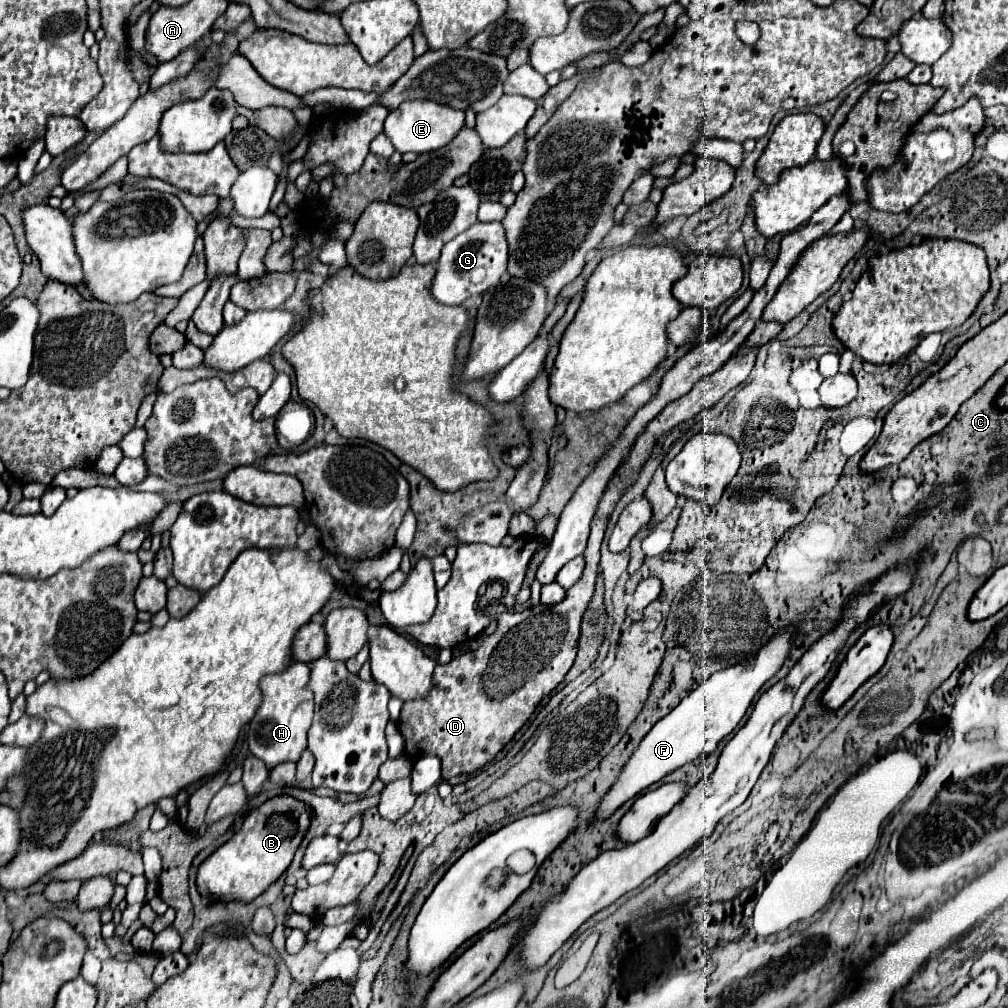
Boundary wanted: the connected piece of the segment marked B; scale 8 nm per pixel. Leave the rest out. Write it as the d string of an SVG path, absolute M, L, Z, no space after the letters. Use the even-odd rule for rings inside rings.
M279 795L253 809L241 829L223 843L209 859L205 859L197 873L197 891L215 901L241 901L251 903L267 891L291 865L309 829L309 809L305 803L291 795Z

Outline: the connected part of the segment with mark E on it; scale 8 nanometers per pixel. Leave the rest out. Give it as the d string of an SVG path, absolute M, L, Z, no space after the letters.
M409 101L409 103L403 103L399 109L389 111L385 119L385 135L393 143L395 151L399 151L401 155L403 153L421 155L421 153L437 151L447 143L451 143L457 131L463 129L463 125L465 125L463 111L455 111L447 105L439 105L433 101Z

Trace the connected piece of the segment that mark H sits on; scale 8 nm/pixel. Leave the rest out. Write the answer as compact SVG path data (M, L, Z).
M291 663L287 671L265 675L261 679L263 703L249 723L247 745L253 757L261 759L267 769L297 761L301 753L307 749L307 731L313 719L313 691L309 689L309 665L307 663Z

